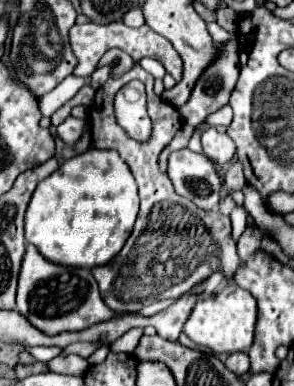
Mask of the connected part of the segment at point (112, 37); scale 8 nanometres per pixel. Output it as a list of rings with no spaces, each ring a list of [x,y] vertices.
[[[95,23],[73,25],[71,31],[69,31],[69,41],[71,41],[71,49],[73,49],[75,57],[77,57],[77,67],[73,69],[73,75],[77,75],[77,77],[89,79],[93,69],[97,67],[99,59],[103,57],[103,53],[113,49],[113,47],[117,47],[117,49],[129,53],[135,61],[141,61],[143,57],[153,57],[153,59],[161,61],[163,67],[167,69],[167,73],[175,81],[181,81],[181,71],[183,71],[181,55],[175,51],[175,47],[165,37],[161,37],[159,33],[155,33],[147,25],[143,25],[141,29],[131,29],[131,27],[123,25],[123,23],[111,23],[111,25],[95,25]]]

